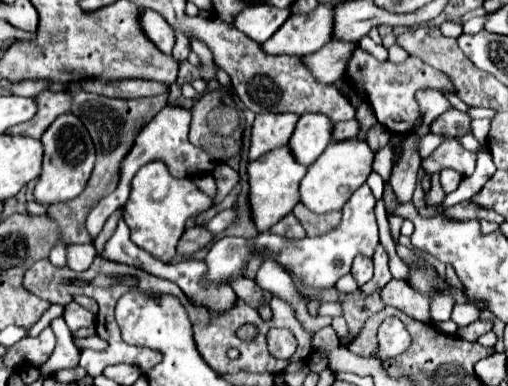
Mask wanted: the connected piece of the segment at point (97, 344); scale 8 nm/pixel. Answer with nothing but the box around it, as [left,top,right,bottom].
[78,336,106,350]

